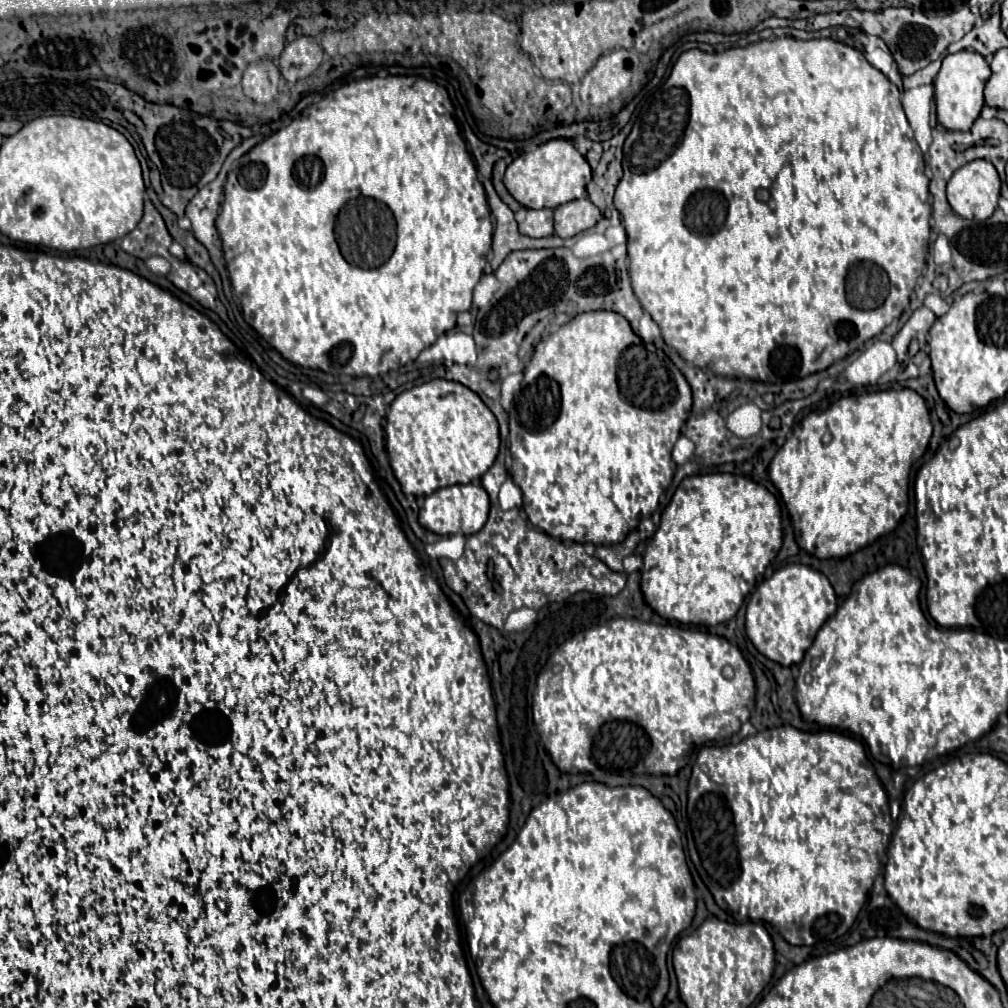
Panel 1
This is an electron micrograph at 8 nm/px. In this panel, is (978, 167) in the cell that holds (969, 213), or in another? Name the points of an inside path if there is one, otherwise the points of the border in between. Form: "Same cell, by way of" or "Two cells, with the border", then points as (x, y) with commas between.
Same cell, by way of (963, 207), (969, 171)

